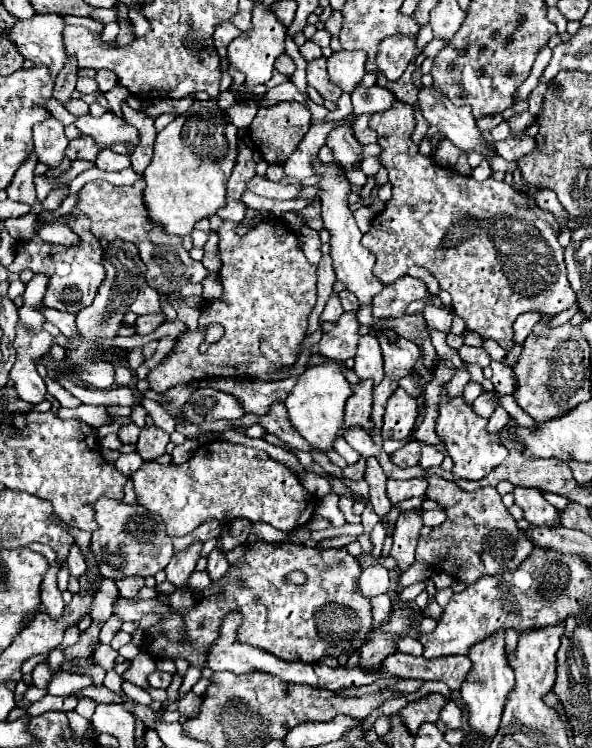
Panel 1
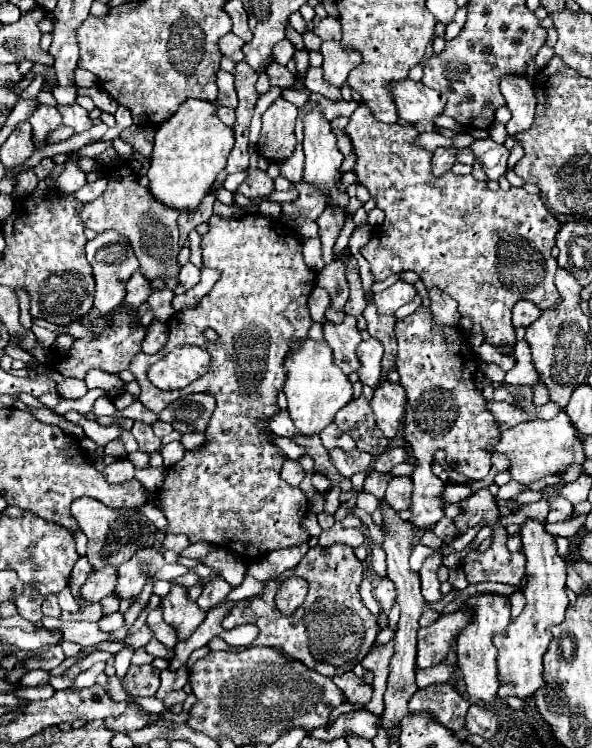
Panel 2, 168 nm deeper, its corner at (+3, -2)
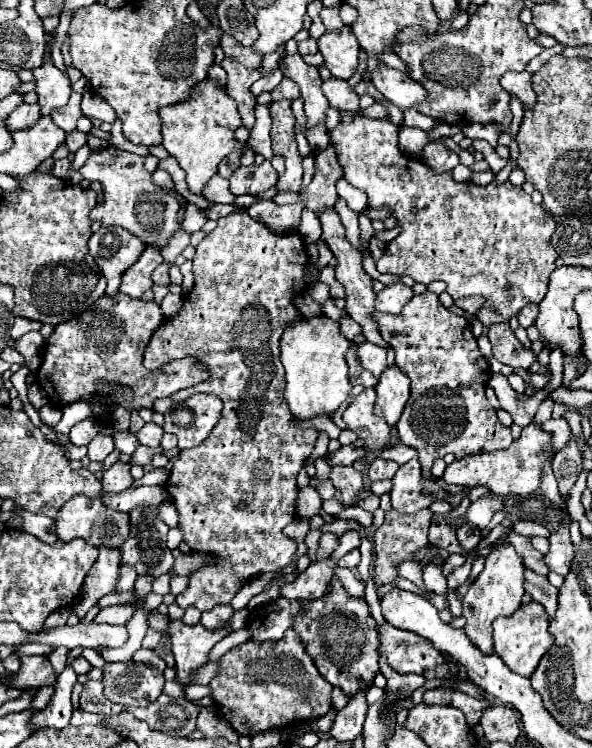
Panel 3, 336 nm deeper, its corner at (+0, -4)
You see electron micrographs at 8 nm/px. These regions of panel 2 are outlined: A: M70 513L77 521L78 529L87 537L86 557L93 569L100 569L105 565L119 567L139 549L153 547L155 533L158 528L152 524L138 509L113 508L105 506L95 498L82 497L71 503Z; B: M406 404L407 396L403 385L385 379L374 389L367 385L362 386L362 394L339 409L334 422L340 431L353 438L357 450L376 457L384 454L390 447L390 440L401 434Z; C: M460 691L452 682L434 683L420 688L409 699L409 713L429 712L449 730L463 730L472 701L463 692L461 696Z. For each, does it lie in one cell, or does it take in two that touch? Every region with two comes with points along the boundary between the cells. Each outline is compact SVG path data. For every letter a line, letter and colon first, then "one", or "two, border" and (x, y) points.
A: one
B: two, border (374, 389), (369, 403), (370, 409), (376, 427), (389, 441)
C: one

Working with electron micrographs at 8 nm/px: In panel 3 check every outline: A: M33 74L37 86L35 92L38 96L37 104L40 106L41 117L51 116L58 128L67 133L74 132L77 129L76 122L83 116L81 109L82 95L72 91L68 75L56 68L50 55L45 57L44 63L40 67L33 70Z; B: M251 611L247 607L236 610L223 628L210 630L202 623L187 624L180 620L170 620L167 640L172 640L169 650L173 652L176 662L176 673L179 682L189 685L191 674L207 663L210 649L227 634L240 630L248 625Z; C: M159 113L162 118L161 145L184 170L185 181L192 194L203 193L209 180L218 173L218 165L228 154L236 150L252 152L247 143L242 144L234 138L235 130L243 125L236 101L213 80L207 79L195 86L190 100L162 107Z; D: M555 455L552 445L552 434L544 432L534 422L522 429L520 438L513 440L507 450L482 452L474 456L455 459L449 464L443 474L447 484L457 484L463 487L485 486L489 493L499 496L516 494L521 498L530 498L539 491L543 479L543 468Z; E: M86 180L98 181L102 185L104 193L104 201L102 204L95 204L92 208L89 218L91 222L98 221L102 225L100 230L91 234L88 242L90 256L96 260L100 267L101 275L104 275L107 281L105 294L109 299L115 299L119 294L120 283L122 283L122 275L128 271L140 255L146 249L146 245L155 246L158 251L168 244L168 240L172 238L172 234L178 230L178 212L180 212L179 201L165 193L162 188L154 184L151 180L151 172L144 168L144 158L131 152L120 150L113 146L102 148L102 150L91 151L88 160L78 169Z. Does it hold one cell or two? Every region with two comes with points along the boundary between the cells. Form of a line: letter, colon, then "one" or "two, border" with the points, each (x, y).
A: two, border (72, 91), (65, 104), (53, 110), (50, 113), (51, 115)
B: one
C: one
D: one
E: two, border (102, 226), (118, 226), (127, 229), (145, 245)

